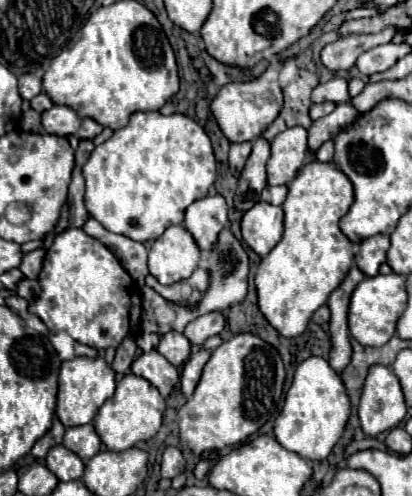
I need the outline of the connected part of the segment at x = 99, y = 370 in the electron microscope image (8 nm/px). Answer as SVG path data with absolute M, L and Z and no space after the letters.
M74 357L70 361L62 361L58 375L56 415L64 427L92 423L104 401L114 395L114 389L116 389L116 373L106 363L104 357Z

